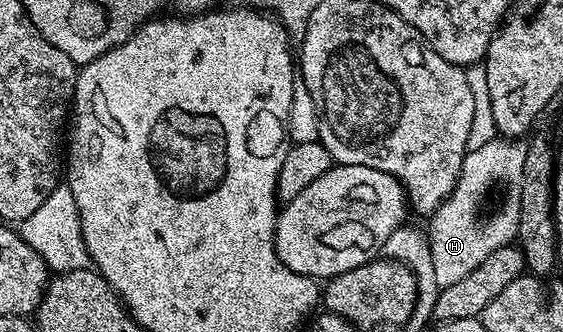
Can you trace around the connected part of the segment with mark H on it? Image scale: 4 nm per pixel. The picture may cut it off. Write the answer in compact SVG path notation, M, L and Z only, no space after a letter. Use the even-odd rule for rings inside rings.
M497 136L492 141L483 145L483 147L465 153L462 168L459 169L458 180L455 182L455 188L452 189L450 197L435 210L428 220L430 228L427 227L426 234L431 244L431 259L434 263L434 276L437 287L445 288L450 285L456 285L456 283L468 276L470 272L481 266L496 250L511 245L519 237L521 188L519 183L516 182L522 178L527 152L529 152L529 139L527 137L509 139ZM508 180L512 180L514 183L512 183L512 186L506 192L500 212L490 215L486 222L486 227L482 230L478 224L478 214L488 190L492 184Z

